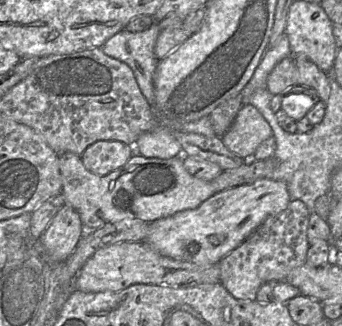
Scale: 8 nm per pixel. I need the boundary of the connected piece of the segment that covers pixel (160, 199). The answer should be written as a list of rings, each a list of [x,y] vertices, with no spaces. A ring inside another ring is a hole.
[[[135,152],[121,168],[97,175],[85,168],[80,155],[62,153],[59,155],[59,169],[65,204],[78,212],[84,231],[124,219],[141,219],[150,223],[180,211],[195,209],[216,191],[211,181],[198,179],[185,169],[183,156],[147,158]]]

